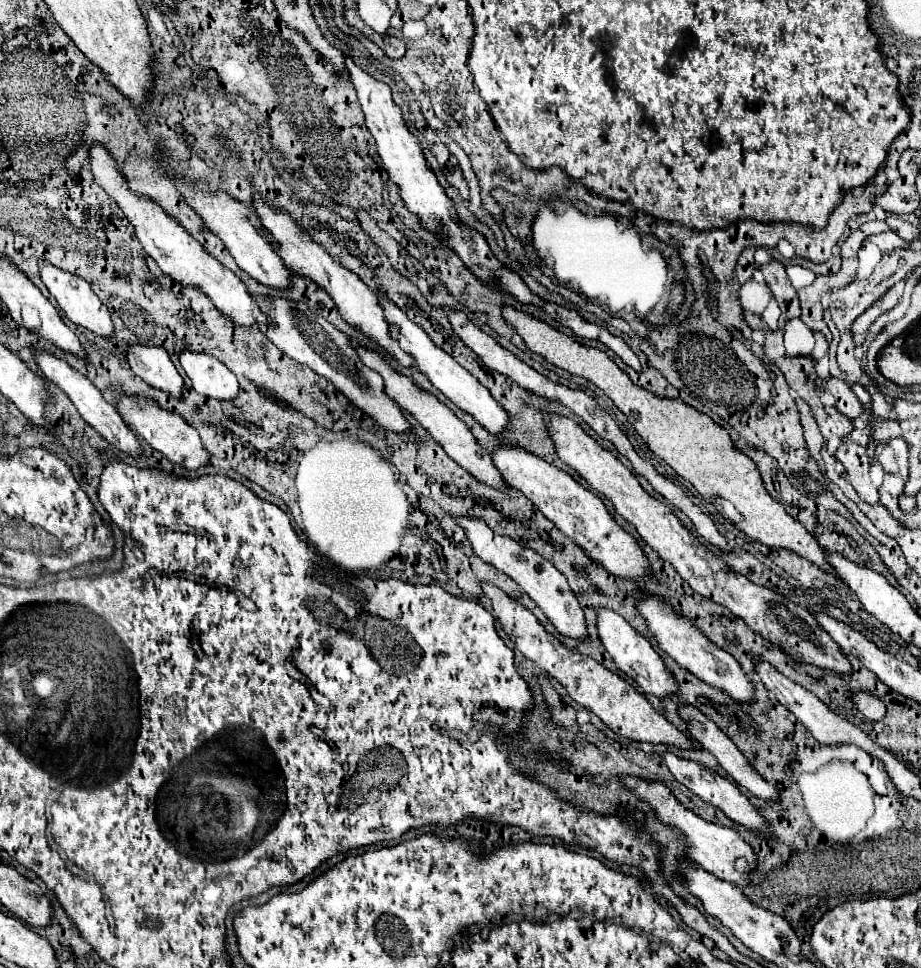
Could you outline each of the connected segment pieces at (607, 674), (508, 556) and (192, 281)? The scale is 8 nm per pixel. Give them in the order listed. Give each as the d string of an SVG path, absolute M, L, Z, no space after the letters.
M488 581L482 583L482 589L484 589L484 595L492 603L492 613L500 619L500 625L506 631L506 635L512 639L514 647L524 657L532 659L534 663L540 663L540 667L546 673L556 677L566 687L566 691L570 693L570 697L576 703L580 703L586 709L590 709L592 713L596 713L614 733L618 733L626 739L632 739L632 741L646 741L646 743L654 743L654 745L662 743L662 745L674 745L680 749L694 749L694 741L690 737L686 737L682 731L678 731L662 713L658 713L648 703L648 699L640 691L636 691L626 679L612 673L598 661L594 661L586 655L580 655L578 651L572 651L566 645L562 645L554 635L550 635L540 625L540 621L536 619L534 613L530 613L518 601L508 597L502 589L494 587Z
M460 517L460 525L466 529L466 535L468 535L476 555L482 557L484 561L488 561L490 565L494 565L496 569L500 569L502 573L506 573L512 581L516 581L530 595L530 599L542 609L542 613L552 621L552 625L556 627L558 633L572 637L572 639L582 639L582 641L586 641L590 637L590 633L586 629L584 611L578 605L574 591L570 589L566 577L550 561L546 561L534 549L520 547L516 541L512 541L508 537L494 535L492 529L480 519Z
M98 143L92 145L88 159L92 163L92 173L96 177L96 183L100 187L104 187L104 191L112 199L116 199L116 203L122 207L122 211L134 225L136 237L142 243L144 251L160 265L160 269L168 277L172 277L176 283L180 283L184 287L192 287L192 289L198 289L200 293L204 293L228 321L238 323L240 327L268 327L270 325L268 317L258 307L258 301L248 293L246 285L230 269L220 265L220 261L216 261L212 255L204 253L204 249L200 249L200 243L194 241L188 235L188 231L184 231L174 219L170 219L156 203L144 201L144 197L136 197L128 189L128 183L124 181L122 173L116 167L116 161L112 161L110 153L102 145L98 145Z

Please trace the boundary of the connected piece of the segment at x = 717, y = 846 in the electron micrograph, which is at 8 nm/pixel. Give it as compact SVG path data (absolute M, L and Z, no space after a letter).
M622 777L622 783L634 791L642 801L650 803L656 809L656 815L660 821L674 825L676 829L680 829L686 835L688 841L688 857L700 865L704 871L716 875L722 881L728 881L736 887L746 887L750 883L750 875L752 871L756 871L758 867L758 857L754 853L754 849L730 827L722 827L718 823L710 823L704 821L702 817L694 815L692 811L688 811L686 807L682 807L674 795L670 793L668 787L664 787L662 783L654 783L654 781L644 781L638 777Z

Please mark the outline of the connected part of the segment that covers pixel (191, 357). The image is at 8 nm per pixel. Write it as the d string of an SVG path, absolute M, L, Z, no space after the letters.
M182 351L180 365L200 395L214 399L234 399L238 395L238 379L230 379L230 371L216 357Z

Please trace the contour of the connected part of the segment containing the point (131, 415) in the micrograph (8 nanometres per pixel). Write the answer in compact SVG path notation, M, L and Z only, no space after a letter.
M122 395L118 401L118 411L122 415L122 419L130 425L130 429L136 431L136 435L140 435L152 449L160 451L164 457L168 457L172 463L188 469L188 471L196 471L200 467L210 465L212 455L208 453L208 449L202 445L200 435L196 433L196 429L192 429L182 417L176 417L174 413L168 413L156 405L152 405L152 401L144 401L144 399L134 399L134 397L126 397Z

